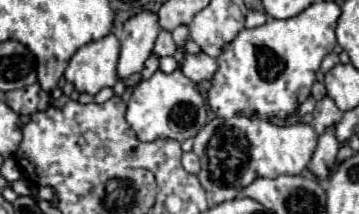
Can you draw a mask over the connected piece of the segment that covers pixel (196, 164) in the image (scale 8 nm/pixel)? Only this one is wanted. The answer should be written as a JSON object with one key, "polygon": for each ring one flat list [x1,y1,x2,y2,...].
{"polygon":[[184,153,182,155,182,167,188,171,188,173,192,173,192,175,198,175,198,169,200,169,200,161,198,161,198,157,196,157,196,153]]}

